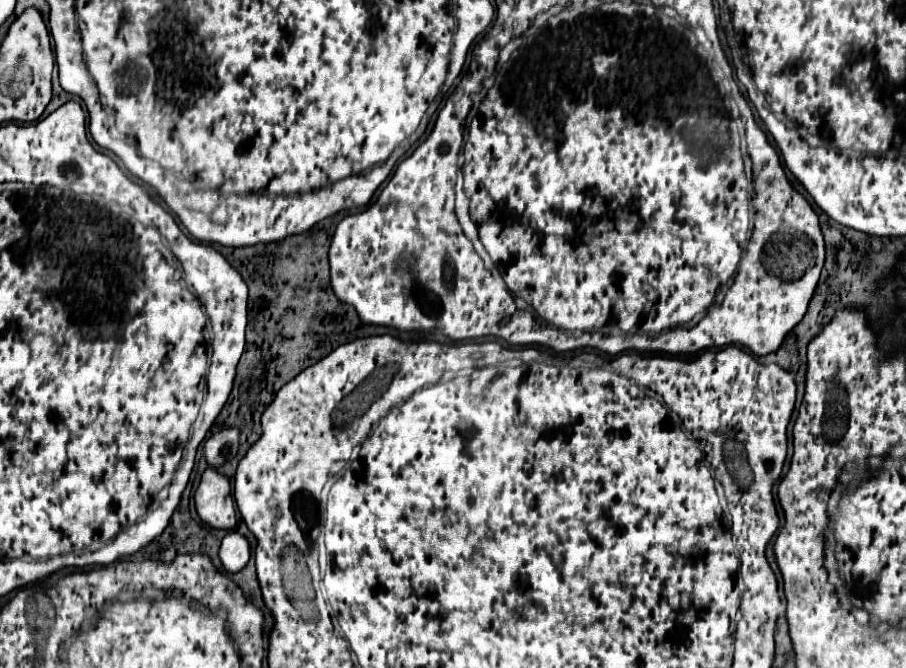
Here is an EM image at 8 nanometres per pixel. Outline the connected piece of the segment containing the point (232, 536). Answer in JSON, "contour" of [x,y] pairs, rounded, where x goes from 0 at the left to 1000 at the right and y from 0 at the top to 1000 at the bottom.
{"contour":[[[253,796],[242,817],[242,838],[253,859],[264,856],[275,841],[275,811],[266,799]]]}

